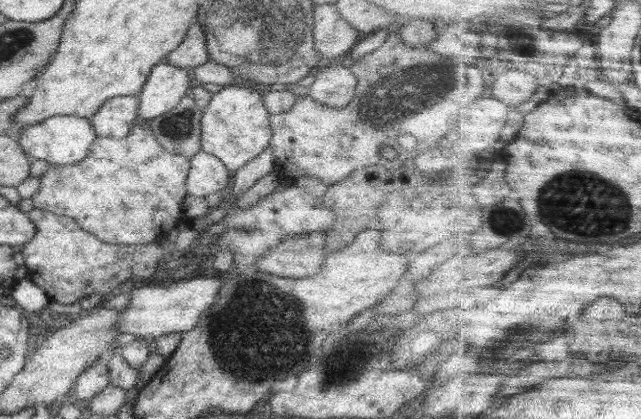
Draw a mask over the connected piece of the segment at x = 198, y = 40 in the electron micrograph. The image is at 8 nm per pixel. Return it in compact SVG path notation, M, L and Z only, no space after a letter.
M192 22L186 37L178 47L166 55L164 62L185 70L210 60L206 50L206 36L200 22Z

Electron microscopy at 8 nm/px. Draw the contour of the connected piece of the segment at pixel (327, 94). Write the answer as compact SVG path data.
M336 63L322 65L307 95L320 104L344 108L354 98L357 78L349 67Z

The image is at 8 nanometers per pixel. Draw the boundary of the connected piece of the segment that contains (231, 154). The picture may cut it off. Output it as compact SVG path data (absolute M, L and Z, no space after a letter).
M232 84L212 95L201 118L202 151L220 159L233 176L240 167L257 157L270 144L272 126L270 113L264 106L263 96L257 90Z

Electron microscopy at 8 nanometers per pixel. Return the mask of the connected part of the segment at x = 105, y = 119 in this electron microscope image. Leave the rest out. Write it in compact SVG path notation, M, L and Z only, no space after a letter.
M118 96L109 98L102 103L102 106L90 118L90 124L94 126L98 137L124 138L134 122L140 120L138 115L138 98L137 96Z

